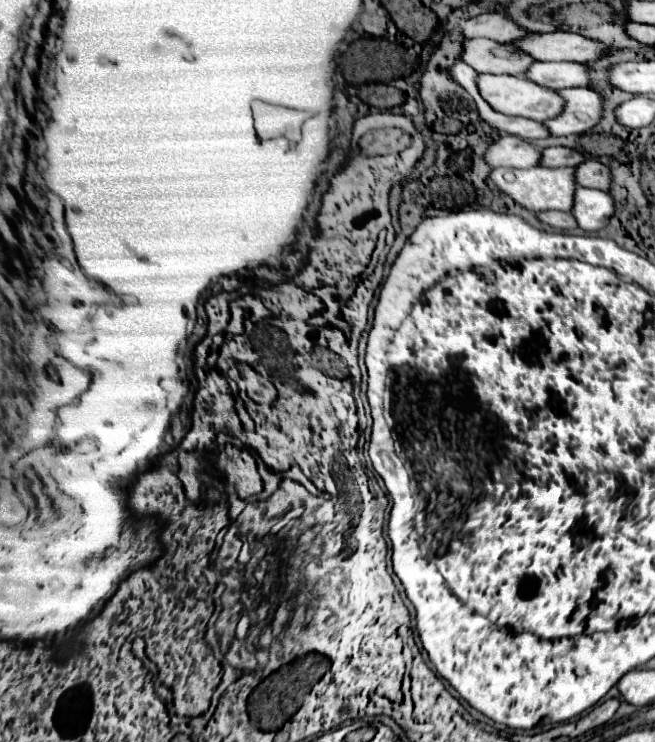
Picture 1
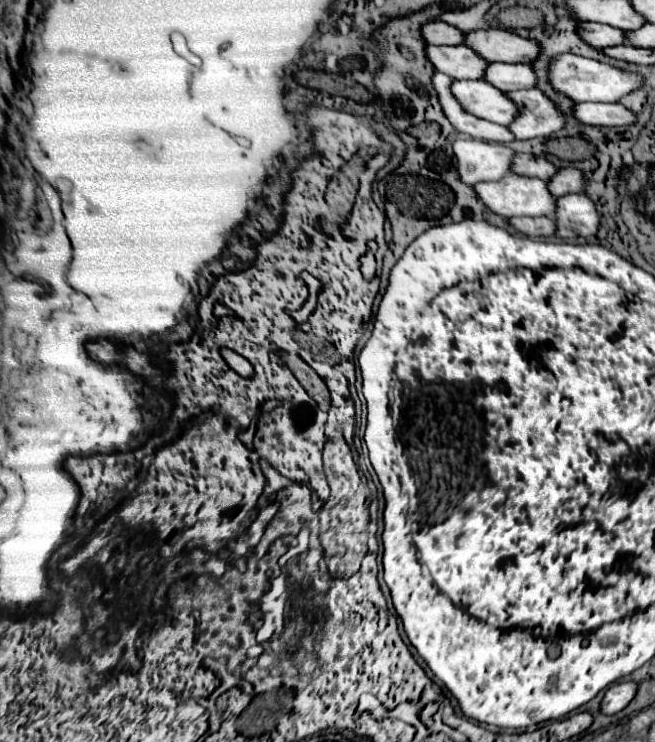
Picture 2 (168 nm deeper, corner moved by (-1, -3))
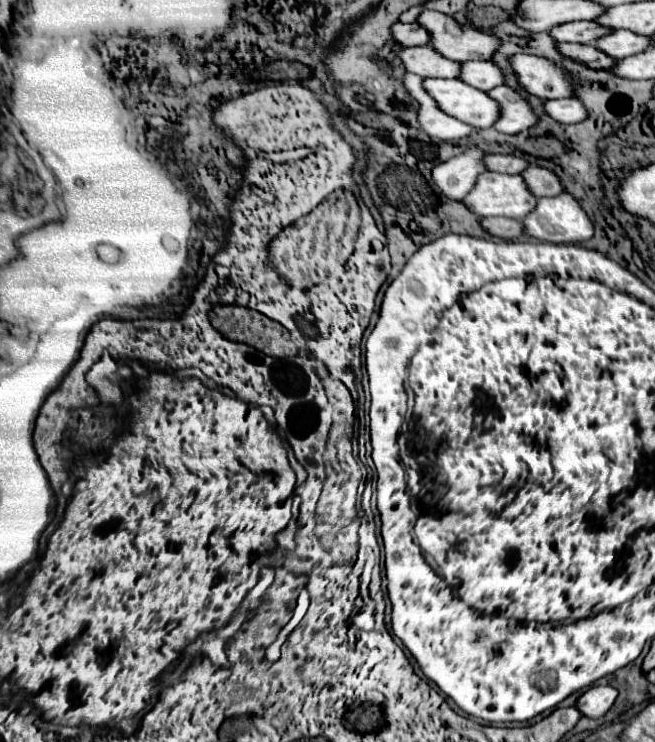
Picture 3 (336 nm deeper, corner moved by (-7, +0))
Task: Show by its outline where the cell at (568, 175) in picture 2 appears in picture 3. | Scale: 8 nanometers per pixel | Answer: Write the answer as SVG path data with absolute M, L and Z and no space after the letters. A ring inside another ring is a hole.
M531 166L527 172L523 172L523 178L525 178L529 190L537 198L541 198L541 196L557 196L557 194L565 192L561 178L557 178L557 174L547 170L547 168Z

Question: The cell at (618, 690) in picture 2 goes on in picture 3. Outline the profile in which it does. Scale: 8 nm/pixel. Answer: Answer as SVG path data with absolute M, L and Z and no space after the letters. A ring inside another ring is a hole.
M593 686L577 700L577 708L589 718L601 718L609 712L615 700L617 690L613 686Z

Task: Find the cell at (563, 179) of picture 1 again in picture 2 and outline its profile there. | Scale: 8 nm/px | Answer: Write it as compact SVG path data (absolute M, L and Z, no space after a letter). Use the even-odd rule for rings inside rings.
M507 173L503 179L493 183L477 183L473 191L489 211L501 217L553 215L555 197L541 179Z

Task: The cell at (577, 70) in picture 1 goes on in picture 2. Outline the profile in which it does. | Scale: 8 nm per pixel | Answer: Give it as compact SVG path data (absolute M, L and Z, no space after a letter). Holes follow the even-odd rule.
M489 63L481 77L499 91L529 89L535 85L535 73L529 65L507 65L507 63Z

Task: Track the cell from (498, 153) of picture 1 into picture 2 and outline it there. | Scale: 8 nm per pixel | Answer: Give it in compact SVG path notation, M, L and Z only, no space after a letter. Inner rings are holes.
M457 139L453 143L453 153L459 179L469 187L479 181L501 179L509 173L509 157L513 157L509 147L477 139Z

